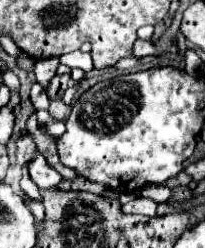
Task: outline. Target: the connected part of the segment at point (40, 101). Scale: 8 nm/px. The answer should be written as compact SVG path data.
M34 82L34 84L32 84L30 100L32 100L32 104L34 104L34 108L36 108L36 110L40 110L40 108L44 108L44 110L46 110L46 108L48 108L50 100L48 100L46 90L44 90L44 86L42 86L40 82Z

